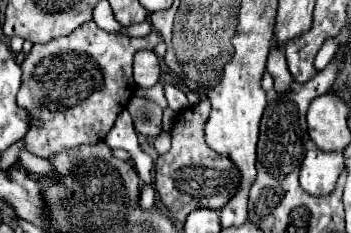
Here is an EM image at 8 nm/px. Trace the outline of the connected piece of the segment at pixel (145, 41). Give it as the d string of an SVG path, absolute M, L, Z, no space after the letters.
M93 20L85 22L77 30L73 30L69 36L55 38L47 44L33 44L31 52L25 54L25 60L21 62L23 70L23 82L21 90L17 94L17 104L31 114L31 124L25 134L25 148L41 158L49 158L51 154L63 150L63 148L75 148L81 144L97 144L107 136L107 132L113 128L115 118L125 110L131 96L135 94L135 84L131 76L133 56L137 50L155 50L155 46L163 42L163 36L159 32L151 32L143 38L129 38L125 34L109 34Z

